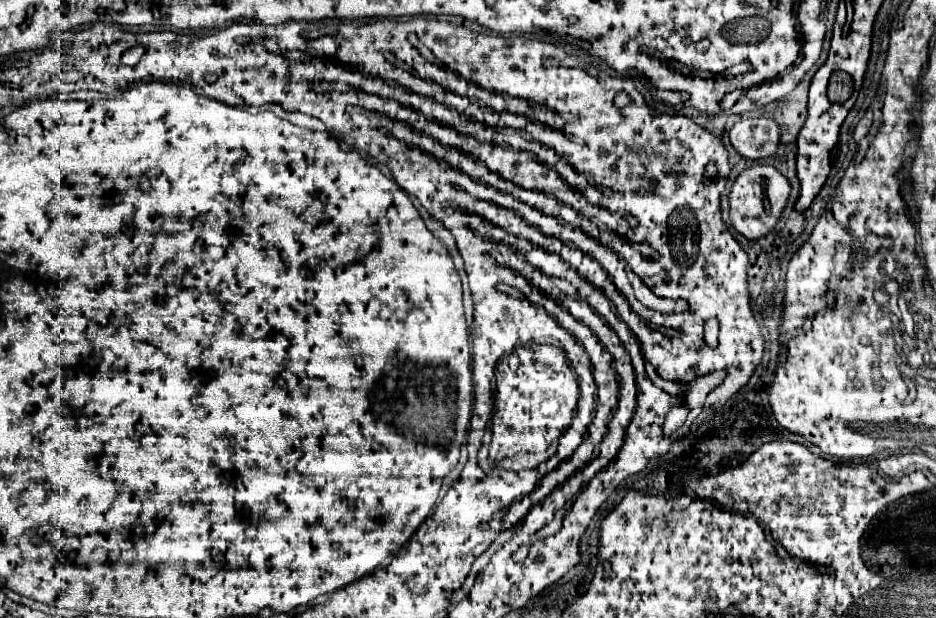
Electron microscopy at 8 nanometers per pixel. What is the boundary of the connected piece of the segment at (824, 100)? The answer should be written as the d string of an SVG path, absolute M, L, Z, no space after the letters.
M827 92L825 94L809 94L809 116L799 132L799 138L797 138L797 146L799 146L797 178L801 182L801 196L797 200L799 212L809 208L809 204L819 194L819 190L823 188L823 184L831 172L831 150L835 150L839 144L839 128L841 128L843 120L847 118L849 110L851 110L851 106L829 102Z

